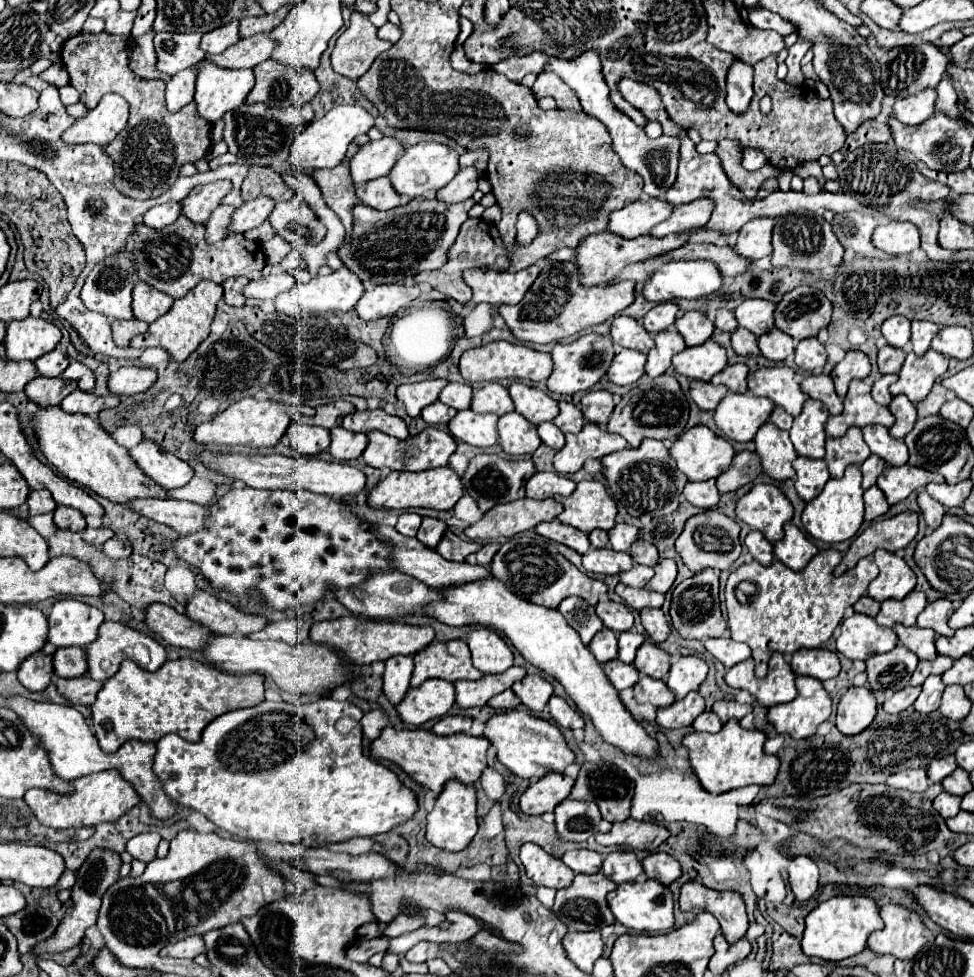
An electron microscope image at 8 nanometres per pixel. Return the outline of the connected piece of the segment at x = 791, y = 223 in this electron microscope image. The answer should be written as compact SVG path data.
M794 211L792 215L776 217L776 227L772 229L772 247L774 267L796 267L810 273L818 273L826 267L840 267L844 255L844 247L836 239L830 223L824 217L808 211Z

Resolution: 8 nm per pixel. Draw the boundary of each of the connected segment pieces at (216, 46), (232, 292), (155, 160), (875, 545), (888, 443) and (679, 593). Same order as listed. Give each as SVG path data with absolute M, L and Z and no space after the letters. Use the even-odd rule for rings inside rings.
M232 21L216 31L210 31L202 37L202 43L200 43L200 49L204 49L208 55L212 53L222 53L226 51L230 45L238 43L238 21Z
M232 277L232 279L226 279L222 283L226 305L232 305L232 307L242 307L244 305L246 297L242 295L242 289L244 289L246 283L248 283L248 279L244 279L244 277Z
M78 33L78 35L64 41L60 57L62 57L64 69L70 75L70 85L80 91L80 100L86 105L88 111L94 109L98 105L100 97L106 95L106 93L118 93L130 103L132 115L128 119L128 127L124 129L126 134L123 133L110 142L105 147L105 152L116 163L114 165L116 189L122 195L128 195L130 199L140 199L142 201L142 199L156 199L164 191L168 191L168 187L178 179L178 173L180 173L180 171L174 171L174 169L180 169L184 163L196 163L198 159L206 157L212 141L210 141L210 125L202 117L196 115L194 103L182 107L180 113L168 113L166 103L164 103L164 89L166 89L164 81L146 81L146 79L136 77L130 71L128 57L126 57L128 39L130 37L126 37L126 35L110 35L110 33L100 33L96 37L90 35L90 33Z
M900 513L890 519L880 519L872 523L864 533L860 533L840 565L834 569L834 575L842 575L844 571L852 569L862 557L872 555L876 549L888 549L890 553L898 549L906 549L906 545L916 537L918 533L918 515L916 513Z
M868 425L862 429L864 441L870 447L870 451L878 457L882 457L888 465L904 465L908 461L908 449L902 441L892 439L886 427L880 425Z
M704 569L702 573L696 573L690 579L684 579L680 585L676 585L672 593L672 607L670 607L672 627L684 637L684 639L708 639L708 637L720 637L726 631L726 621L720 613L720 601L718 601L718 573L714 569Z

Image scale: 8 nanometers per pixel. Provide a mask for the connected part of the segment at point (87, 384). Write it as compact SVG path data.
M74 361L60 377L66 381L76 381L80 391L92 391L94 389L94 373L78 361Z

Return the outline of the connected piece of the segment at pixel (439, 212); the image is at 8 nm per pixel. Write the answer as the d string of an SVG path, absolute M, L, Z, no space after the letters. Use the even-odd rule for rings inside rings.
M424 199L424 231L420 229L420 215L410 217L408 225L400 225L400 209L390 211L376 211L366 205L356 205L352 209L354 215L354 227L352 227L352 239L348 239L344 245L340 245L338 255L352 273L358 275L362 283L392 283L398 277L414 277L420 271L440 269L448 261L448 251L452 243L456 241L460 225L468 219L468 211L474 205L474 199L466 199L462 203L446 205L436 199ZM398 223L398 227L404 229L380 229L384 225Z

